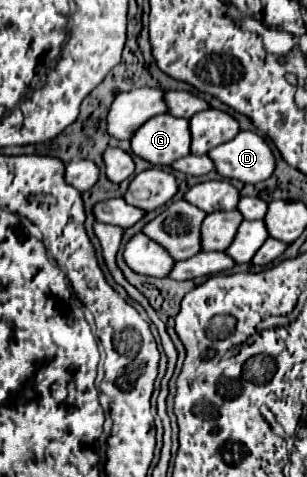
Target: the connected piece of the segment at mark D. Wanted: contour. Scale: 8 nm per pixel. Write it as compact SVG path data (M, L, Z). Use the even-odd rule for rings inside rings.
M240 132L230 142L216 146L208 156L222 178L234 178L246 184L258 184L274 172L272 150L254 132Z

